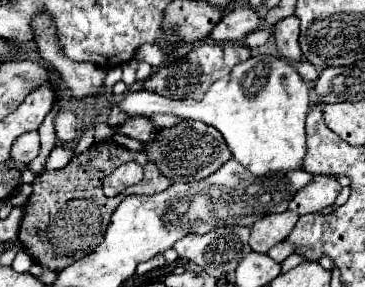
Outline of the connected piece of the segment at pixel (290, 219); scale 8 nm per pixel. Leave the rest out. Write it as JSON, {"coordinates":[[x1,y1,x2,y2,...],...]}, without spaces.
{"coordinates":[[291,210,281,212,281,214,269,214,261,220,257,220,251,226,251,238,249,238,251,250,265,254,269,248,283,242,291,234,297,220,299,220,299,216]]}

